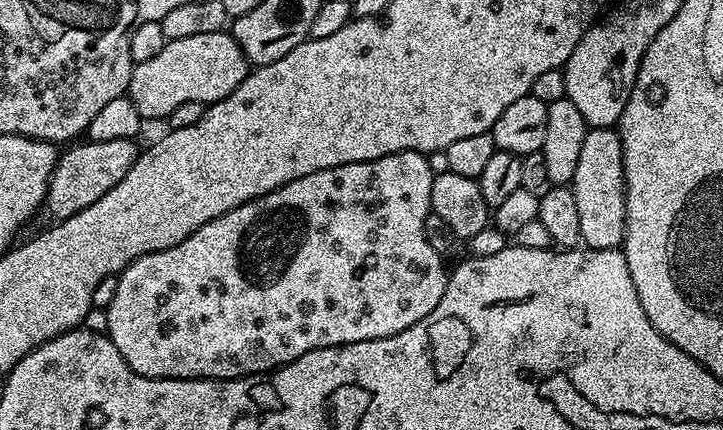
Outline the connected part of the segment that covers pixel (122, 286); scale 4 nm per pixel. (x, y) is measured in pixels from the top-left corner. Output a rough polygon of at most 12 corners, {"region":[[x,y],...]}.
{"region":[[423,152],[306,174],[119,273],[151,380],[239,380],[442,302]]}

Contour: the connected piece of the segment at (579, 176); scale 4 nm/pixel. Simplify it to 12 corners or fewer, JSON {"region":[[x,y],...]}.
{"region":[[615,127],[588,129],[570,187],[583,247],[620,248],[626,198]]}

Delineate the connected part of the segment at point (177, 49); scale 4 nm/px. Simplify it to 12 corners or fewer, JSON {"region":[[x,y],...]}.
{"region":[[231,31],[167,41],[135,65],[145,121],[218,103],[247,78]]}

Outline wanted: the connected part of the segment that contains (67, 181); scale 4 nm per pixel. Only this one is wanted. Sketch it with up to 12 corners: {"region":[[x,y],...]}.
{"region":[[136,140],[61,151],[43,207],[59,222],[134,166]]}

